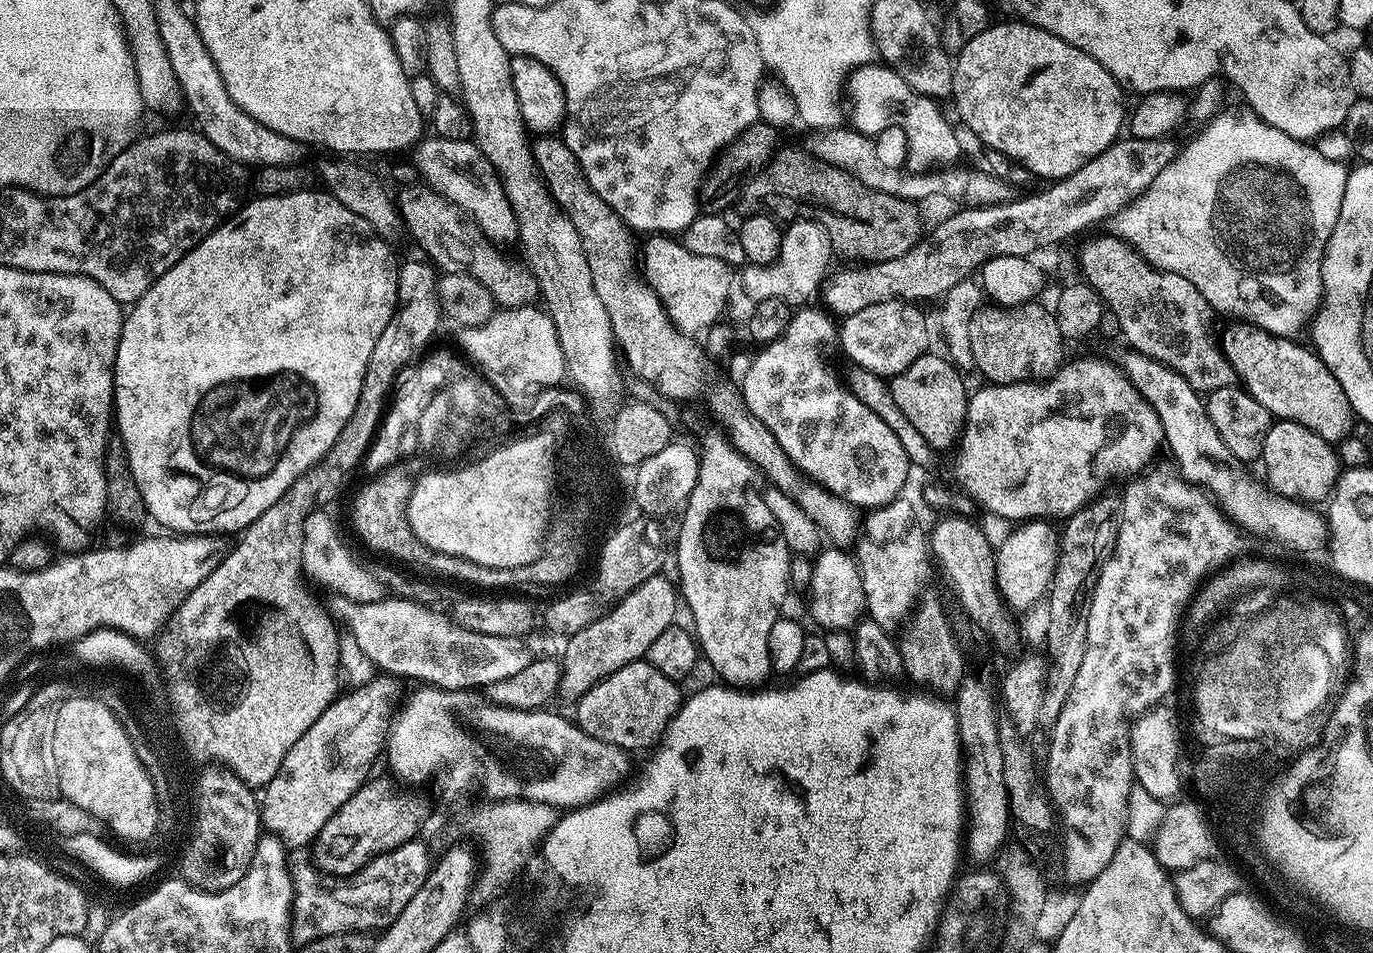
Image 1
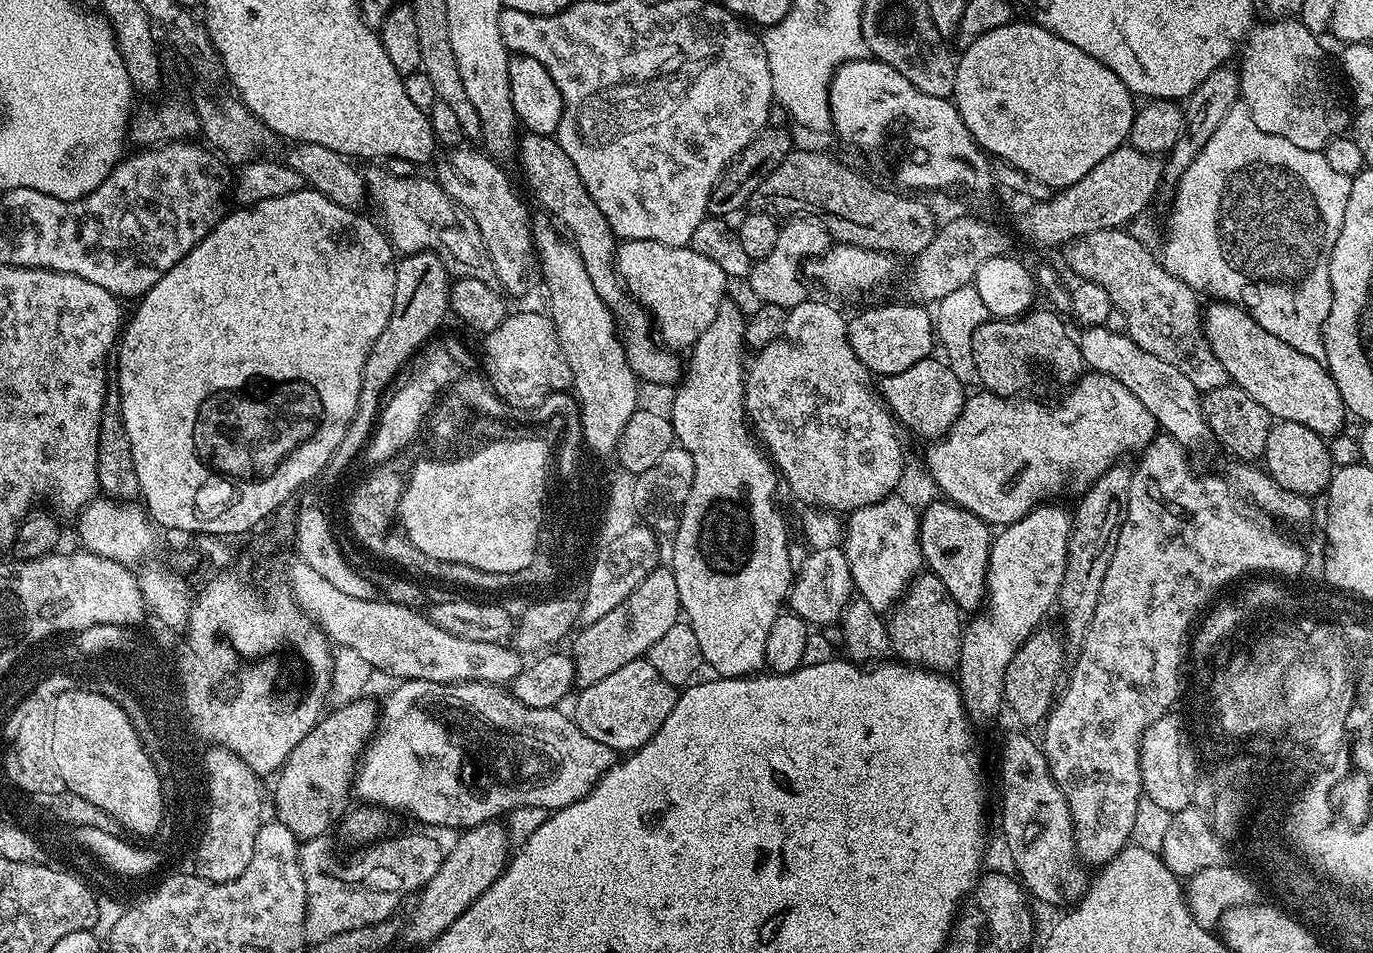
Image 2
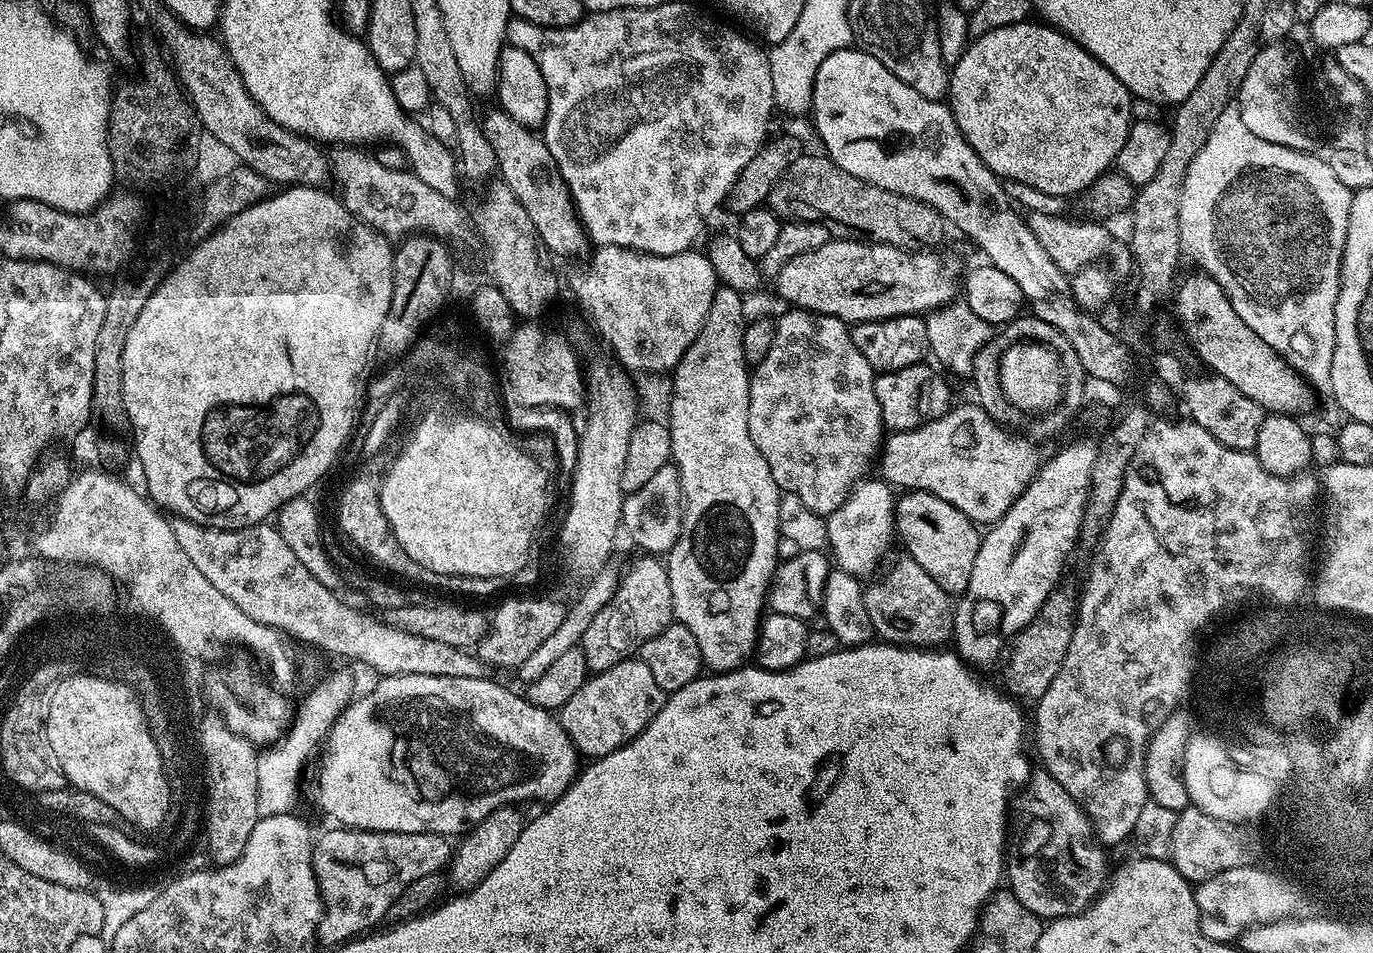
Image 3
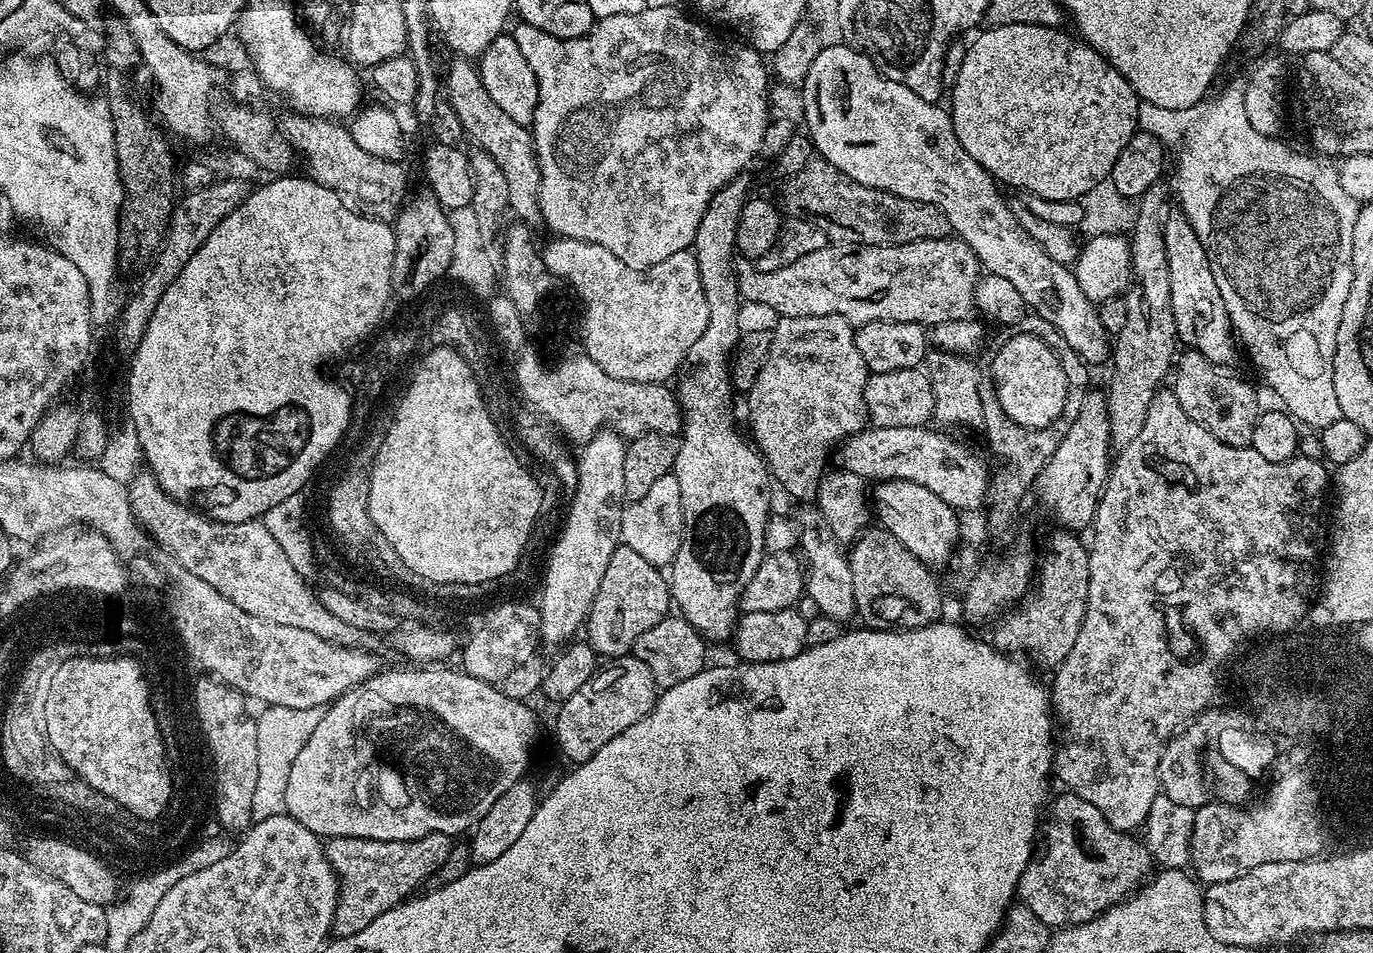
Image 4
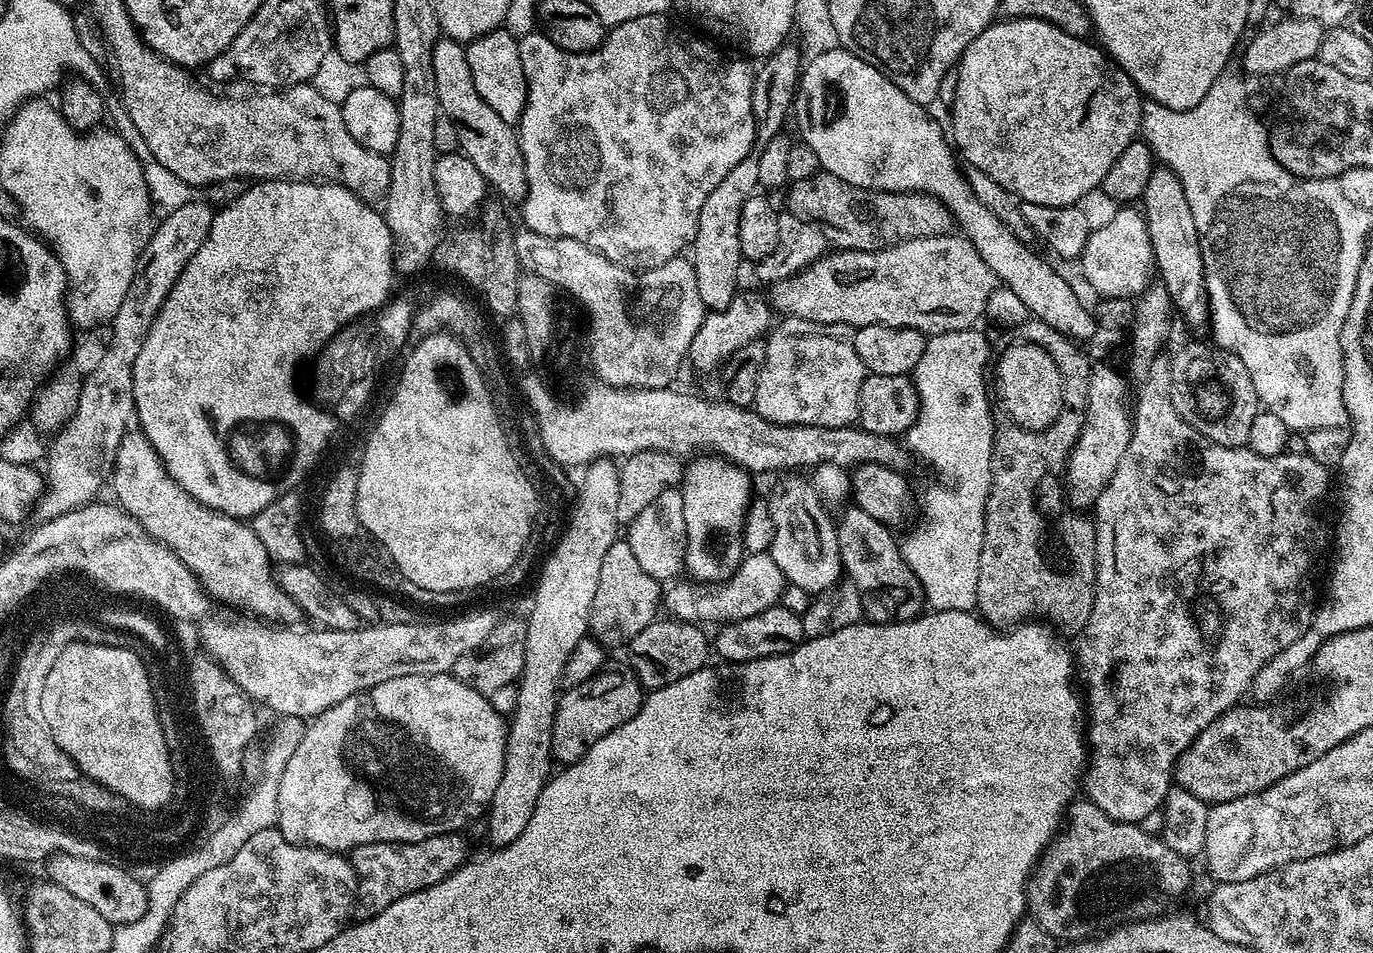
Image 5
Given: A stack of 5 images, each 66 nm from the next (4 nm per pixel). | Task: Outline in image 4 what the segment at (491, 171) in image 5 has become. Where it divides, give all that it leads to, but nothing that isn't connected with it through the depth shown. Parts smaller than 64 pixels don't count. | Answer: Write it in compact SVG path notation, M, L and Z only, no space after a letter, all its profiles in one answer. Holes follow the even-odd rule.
M457 55L456 60L448 64L448 84L446 80L446 103L458 114L458 122L462 122L465 137L475 147L481 148L494 162L498 162L498 170L502 170L506 178L506 194L511 215L519 223L529 229L536 230L544 224L540 213L540 160L536 156L536 148L532 144L532 133L527 127L514 118L509 118L496 105L494 98L486 94L486 86L482 86L479 67L469 57Z

